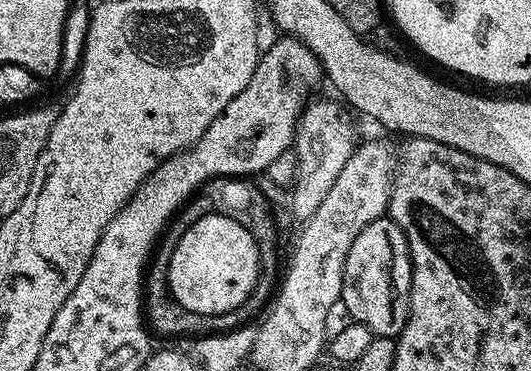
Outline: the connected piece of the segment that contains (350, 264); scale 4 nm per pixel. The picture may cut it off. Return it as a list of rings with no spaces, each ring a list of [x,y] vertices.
[[[383,216],[372,220],[352,240],[352,248],[344,260],[344,280],[340,301],[348,307],[355,322],[364,324],[379,338],[397,339],[404,328],[407,315],[394,314],[405,311],[412,288],[412,260],[410,248],[404,232],[394,223],[394,219]]]

